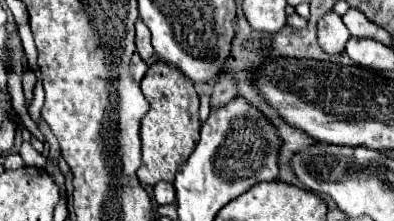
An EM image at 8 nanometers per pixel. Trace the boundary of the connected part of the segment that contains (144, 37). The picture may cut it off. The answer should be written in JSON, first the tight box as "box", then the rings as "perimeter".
{"box":[135,20,155,60],"perimeter":[[[141,20],[135,22],[135,28],[137,28],[137,40],[135,40],[137,50],[139,50],[139,54],[141,54],[143,60],[149,60],[149,58],[153,56],[153,52],[155,52],[153,46],[151,46],[151,34],[149,34],[149,28],[147,28]]]}

